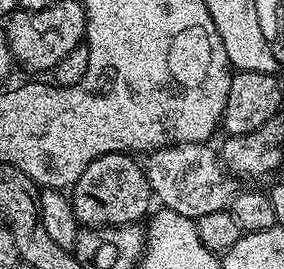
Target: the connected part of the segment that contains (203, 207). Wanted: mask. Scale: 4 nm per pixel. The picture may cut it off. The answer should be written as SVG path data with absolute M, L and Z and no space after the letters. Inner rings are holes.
M195 142L181 146L164 146L151 151L142 165L155 201L165 210L173 210L193 220L206 212L228 210L238 190L238 182L224 169L217 151L211 145Z

